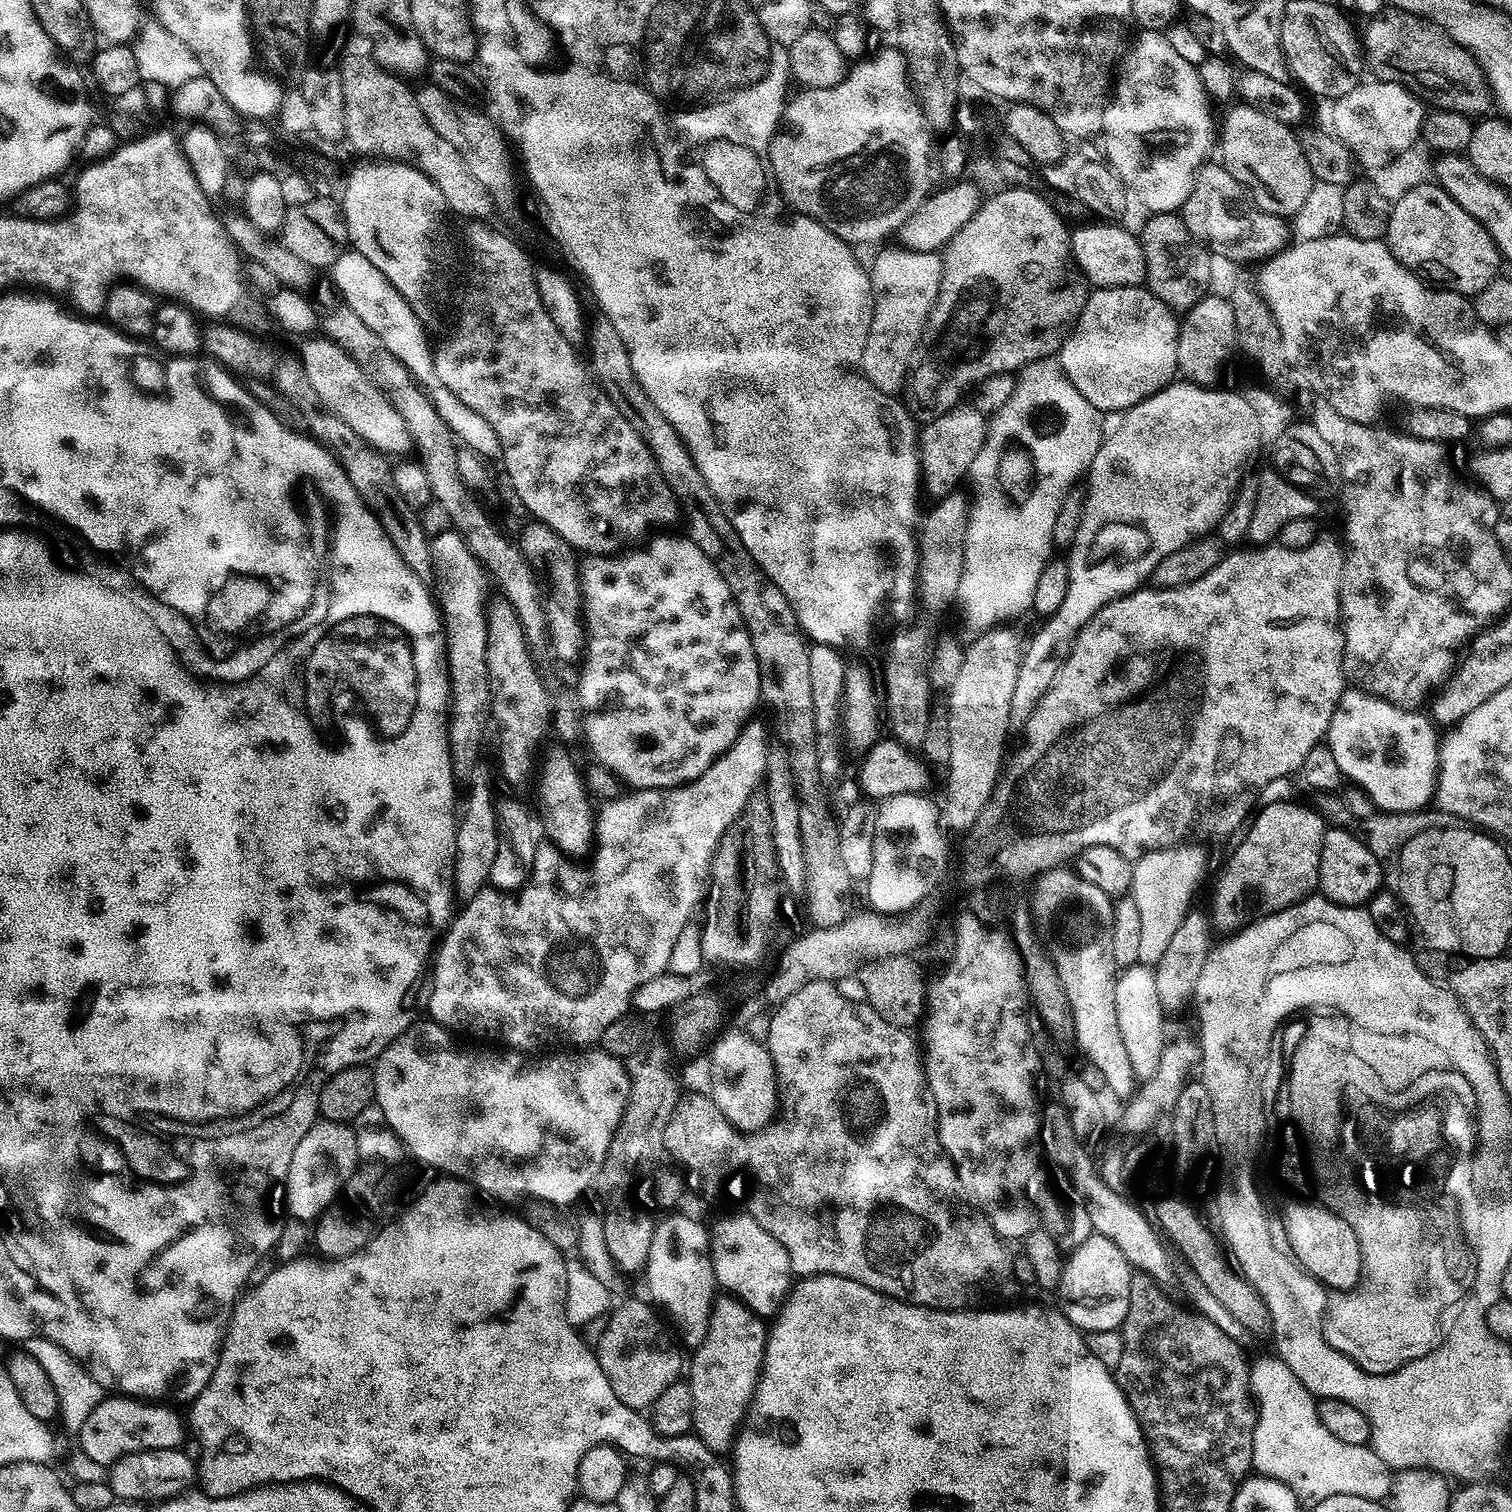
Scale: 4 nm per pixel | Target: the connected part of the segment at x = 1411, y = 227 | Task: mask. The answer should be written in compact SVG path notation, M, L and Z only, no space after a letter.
M1435 182L1420 183L1396 199L1392 205L1386 243L1398 262L1415 272L1421 280L1469 298L1475 297L1491 280L1497 279L1499 272L1496 271L1502 268L1500 251L1488 232Z

